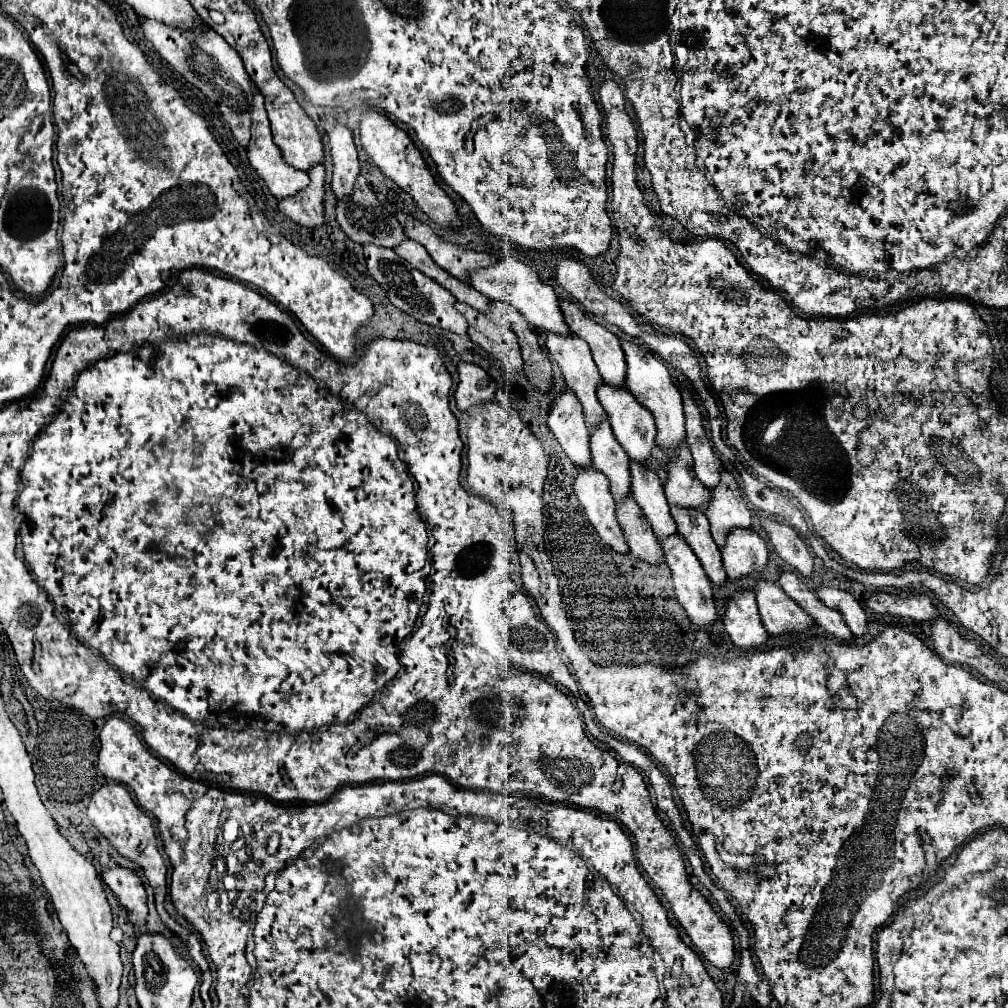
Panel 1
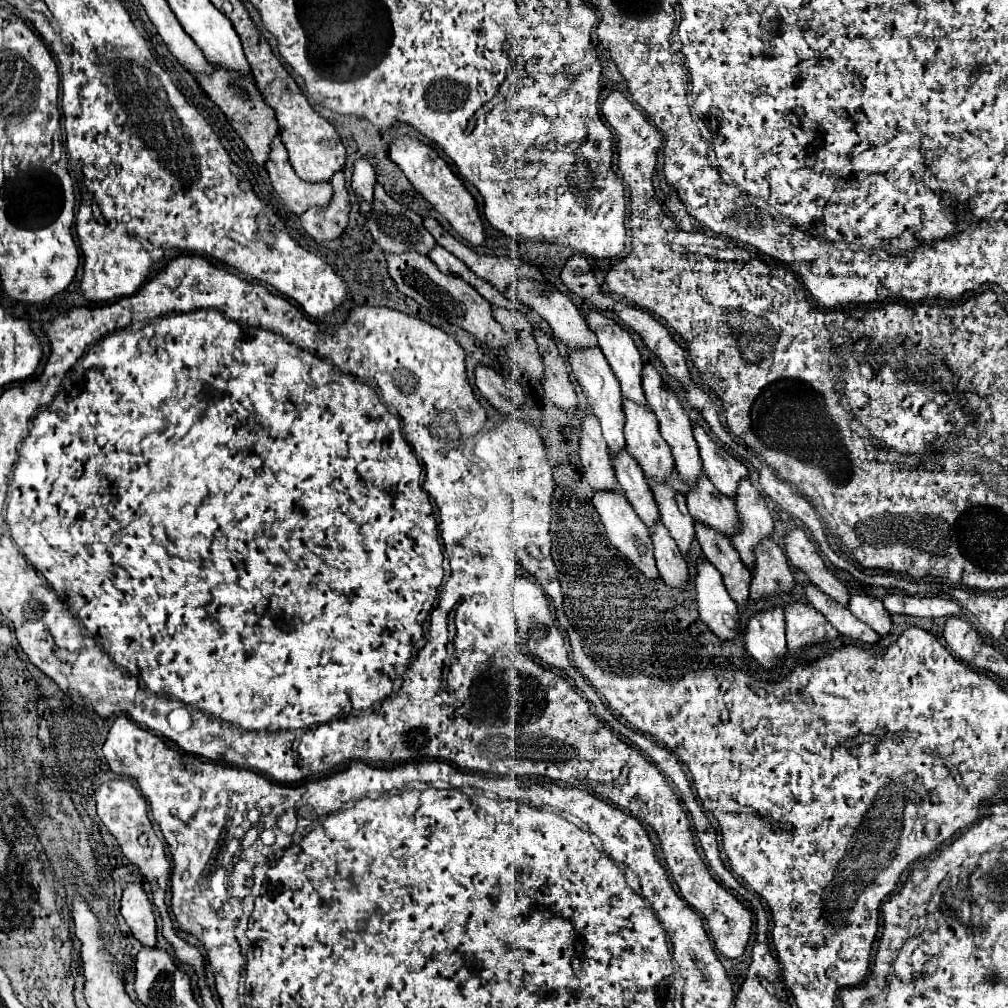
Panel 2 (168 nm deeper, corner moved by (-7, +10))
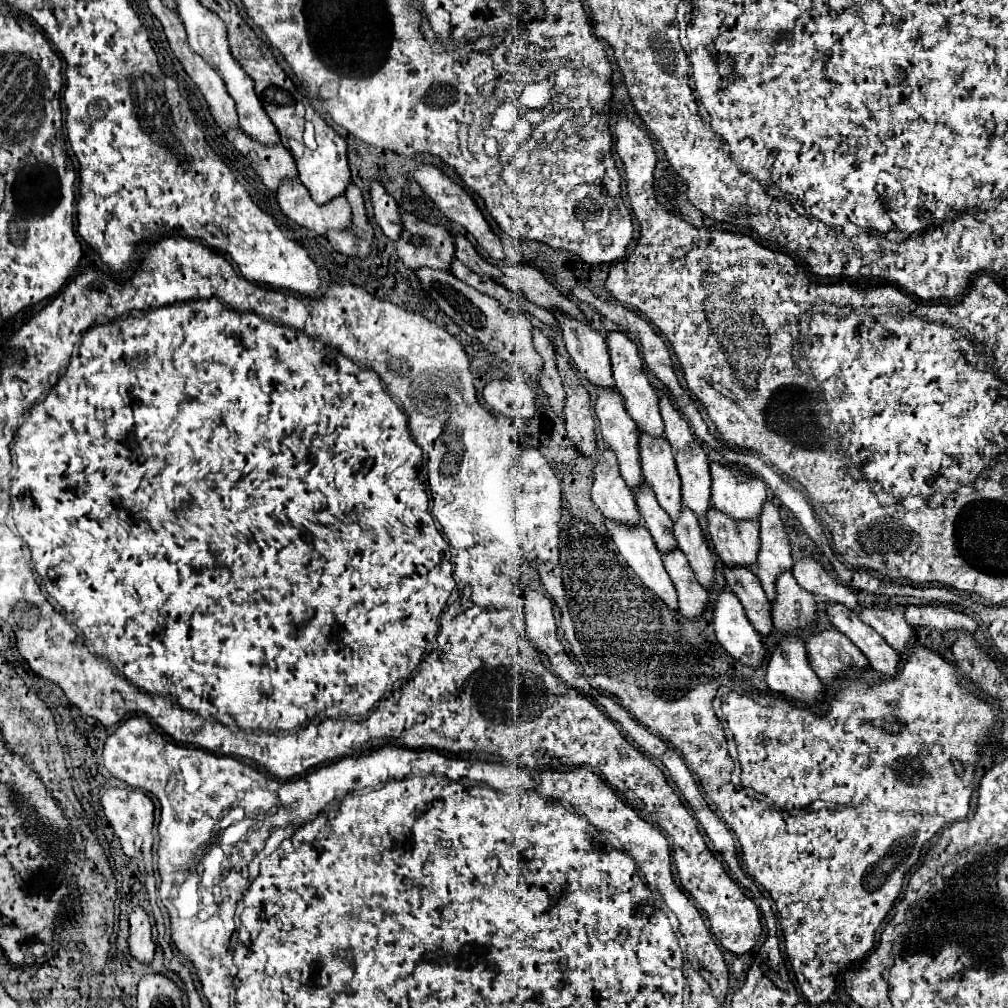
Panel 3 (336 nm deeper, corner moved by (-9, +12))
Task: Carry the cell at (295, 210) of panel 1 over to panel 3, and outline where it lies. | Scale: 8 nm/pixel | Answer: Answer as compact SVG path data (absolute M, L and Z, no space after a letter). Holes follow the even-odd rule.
M355 184L347 186L349 190L345 190L345 198L351 204L351 226L345 230L329 230L325 234L325 238L331 242L331 246L343 254L349 256L357 256L357 258L365 258L369 254L371 248L371 240L373 240L373 228L367 222L367 212L363 206L363 196L361 190Z

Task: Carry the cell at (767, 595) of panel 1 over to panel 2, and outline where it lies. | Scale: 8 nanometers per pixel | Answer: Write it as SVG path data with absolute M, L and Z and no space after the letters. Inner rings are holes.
M805 604L787 606L785 622L787 622L787 646L795 656L801 654L805 646L825 644L839 638L839 632L825 620L825 616Z

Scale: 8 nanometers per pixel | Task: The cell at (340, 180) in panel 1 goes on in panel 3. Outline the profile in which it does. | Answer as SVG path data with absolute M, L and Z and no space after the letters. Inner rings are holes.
M379 180L369 182L371 188L371 200L373 200L373 216L383 234L391 240L397 240L401 228L399 228L399 206L393 196L385 192Z

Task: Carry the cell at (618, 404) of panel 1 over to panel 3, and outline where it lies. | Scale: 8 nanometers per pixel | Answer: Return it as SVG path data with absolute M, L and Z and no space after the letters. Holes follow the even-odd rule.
M639 430L639 454L645 482L653 488L661 508L677 520L677 514L681 512L681 482L669 442Z

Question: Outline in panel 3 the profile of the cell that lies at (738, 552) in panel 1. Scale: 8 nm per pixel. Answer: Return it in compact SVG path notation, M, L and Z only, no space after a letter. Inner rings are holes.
M785 570L775 582L777 598L771 602L771 614L775 630L791 632L795 628L805 628L815 624L817 604L811 592L801 588L795 576Z

